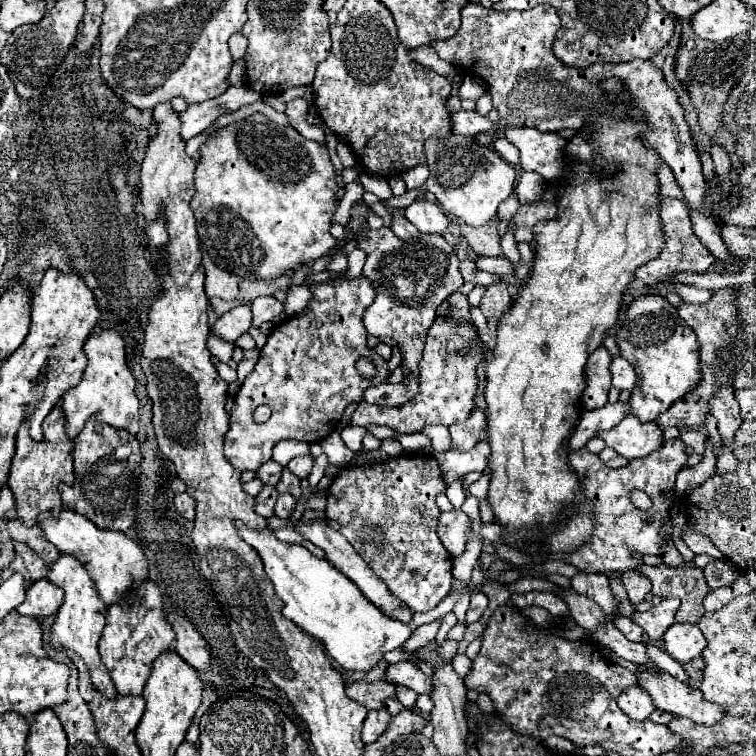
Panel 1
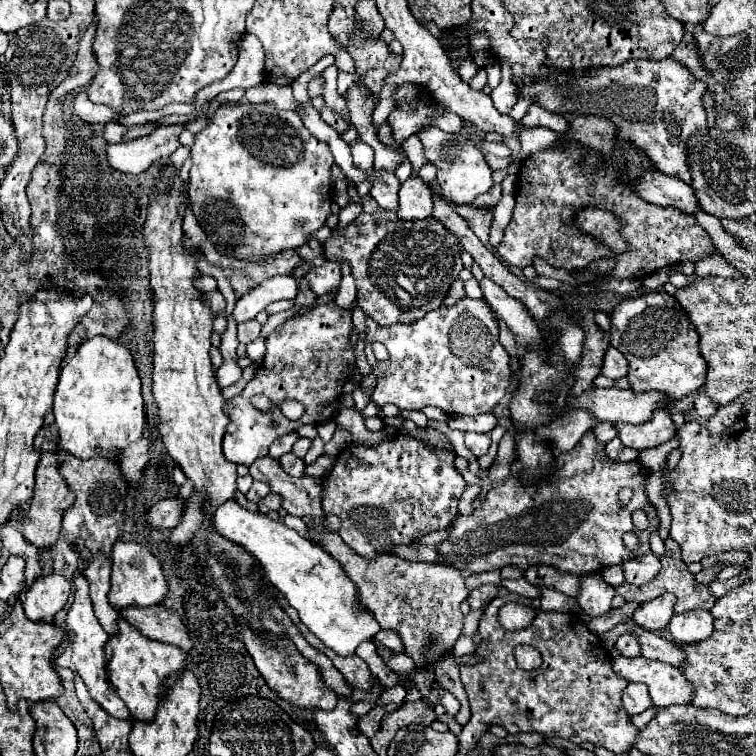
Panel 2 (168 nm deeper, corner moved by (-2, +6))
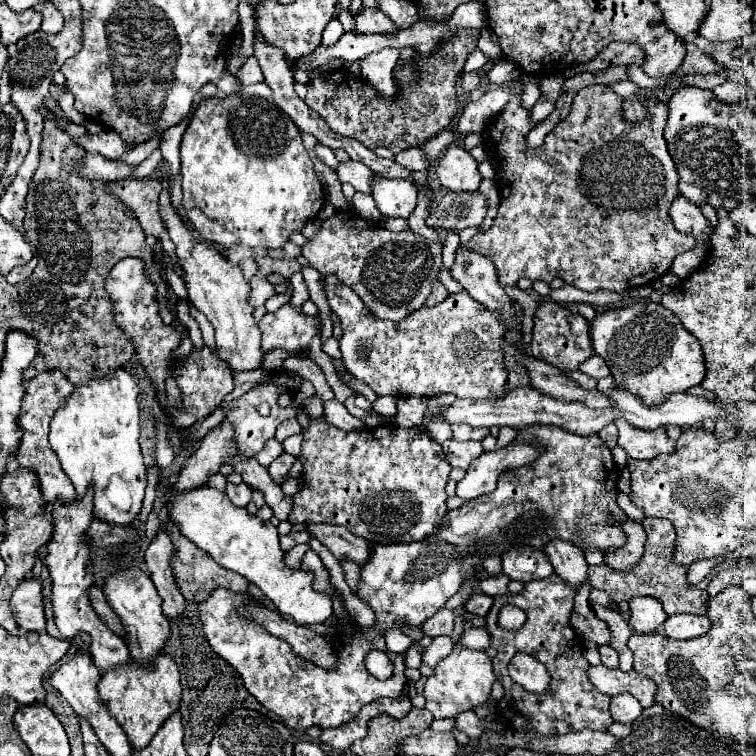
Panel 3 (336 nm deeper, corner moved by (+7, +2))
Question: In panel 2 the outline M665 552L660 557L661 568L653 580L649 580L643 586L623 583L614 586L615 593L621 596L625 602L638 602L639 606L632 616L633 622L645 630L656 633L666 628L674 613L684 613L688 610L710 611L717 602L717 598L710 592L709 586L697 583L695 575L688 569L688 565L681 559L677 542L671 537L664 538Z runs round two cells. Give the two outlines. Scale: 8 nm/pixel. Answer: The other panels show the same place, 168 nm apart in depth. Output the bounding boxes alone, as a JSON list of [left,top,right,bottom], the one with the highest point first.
[[614,537,718,613],[632,593,677,633]]

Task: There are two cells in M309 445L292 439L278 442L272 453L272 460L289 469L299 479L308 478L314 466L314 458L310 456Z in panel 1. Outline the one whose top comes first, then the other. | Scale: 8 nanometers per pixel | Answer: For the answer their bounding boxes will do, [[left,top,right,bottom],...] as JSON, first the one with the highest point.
[[272,439,310,467],[287,456,314,480]]

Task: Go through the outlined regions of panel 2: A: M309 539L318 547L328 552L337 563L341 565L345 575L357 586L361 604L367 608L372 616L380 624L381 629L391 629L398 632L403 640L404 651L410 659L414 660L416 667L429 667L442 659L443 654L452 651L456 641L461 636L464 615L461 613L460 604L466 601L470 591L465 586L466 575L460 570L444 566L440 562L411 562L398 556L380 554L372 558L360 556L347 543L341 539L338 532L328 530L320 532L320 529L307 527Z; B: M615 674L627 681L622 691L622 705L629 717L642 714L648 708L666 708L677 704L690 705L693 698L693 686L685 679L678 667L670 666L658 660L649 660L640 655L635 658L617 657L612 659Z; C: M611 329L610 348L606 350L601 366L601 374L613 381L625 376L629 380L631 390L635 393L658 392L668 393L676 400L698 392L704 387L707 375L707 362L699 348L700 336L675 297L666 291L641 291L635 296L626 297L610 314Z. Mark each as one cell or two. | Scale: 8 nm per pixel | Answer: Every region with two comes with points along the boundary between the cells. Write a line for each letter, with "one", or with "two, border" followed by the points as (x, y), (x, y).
A: one
B: two, border (627, 683), (643, 683), (653, 706)
C: two, border (610, 346), (612, 345), (626, 360), (628, 365), (626, 376)

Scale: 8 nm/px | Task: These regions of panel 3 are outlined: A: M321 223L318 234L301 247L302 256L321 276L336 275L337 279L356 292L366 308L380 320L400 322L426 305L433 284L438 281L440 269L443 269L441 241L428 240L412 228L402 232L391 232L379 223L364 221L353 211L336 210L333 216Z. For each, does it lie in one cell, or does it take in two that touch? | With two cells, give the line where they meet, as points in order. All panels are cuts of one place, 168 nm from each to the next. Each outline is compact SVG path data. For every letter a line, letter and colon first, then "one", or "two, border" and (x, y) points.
A: one

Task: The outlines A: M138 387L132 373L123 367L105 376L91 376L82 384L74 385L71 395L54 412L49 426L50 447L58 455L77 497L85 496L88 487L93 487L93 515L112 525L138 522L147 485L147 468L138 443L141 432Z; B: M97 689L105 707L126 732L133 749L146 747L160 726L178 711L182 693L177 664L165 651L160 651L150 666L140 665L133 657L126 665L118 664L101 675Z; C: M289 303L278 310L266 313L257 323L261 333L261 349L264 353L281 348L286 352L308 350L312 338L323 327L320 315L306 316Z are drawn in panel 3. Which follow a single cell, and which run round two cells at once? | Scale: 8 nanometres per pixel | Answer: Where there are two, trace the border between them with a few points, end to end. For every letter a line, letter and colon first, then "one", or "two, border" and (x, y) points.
A: one
B: one
C: one

